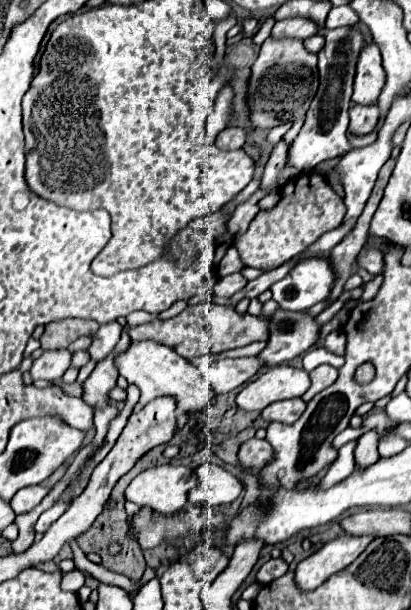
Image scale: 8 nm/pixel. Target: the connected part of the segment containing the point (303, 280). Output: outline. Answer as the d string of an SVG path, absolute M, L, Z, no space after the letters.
M328 260L298 262L286 278L274 284L272 298L284 310L306 310L330 294L334 284L332 266Z

